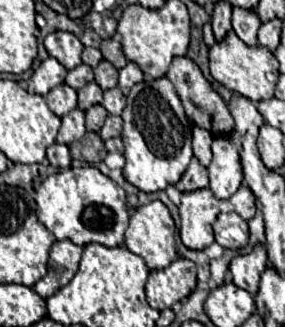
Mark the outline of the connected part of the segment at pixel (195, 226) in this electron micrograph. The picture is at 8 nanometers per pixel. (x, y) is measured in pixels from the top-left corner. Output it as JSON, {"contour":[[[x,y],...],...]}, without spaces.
{"contour":[[[201,188],[195,192],[187,192],[181,196],[181,206],[179,206],[179,214],[181,214],[181,240],[189,250],[205,250],[207,246],[213,244],[213,228],[211,222],[215,222],[219,210],[219,200],[213,196],[213,192],[209,188]]]}

